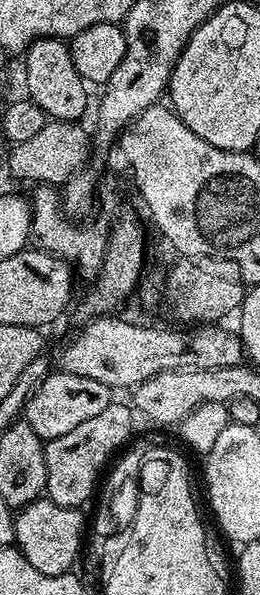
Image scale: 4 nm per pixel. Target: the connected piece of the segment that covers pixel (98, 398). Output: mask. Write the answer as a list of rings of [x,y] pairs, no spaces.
[[[60,369],[46,375],[33,395],[29,398],[23,412],[24,422],[35,429],[35,433],[42,441],[55,437],[63,437],[71,429],[76,429],[82,421],[95,417],[111,401],[111,388],[103,385],[103,381],[95,381],[92,377],[79,377],[79,373],[67,373]]]

